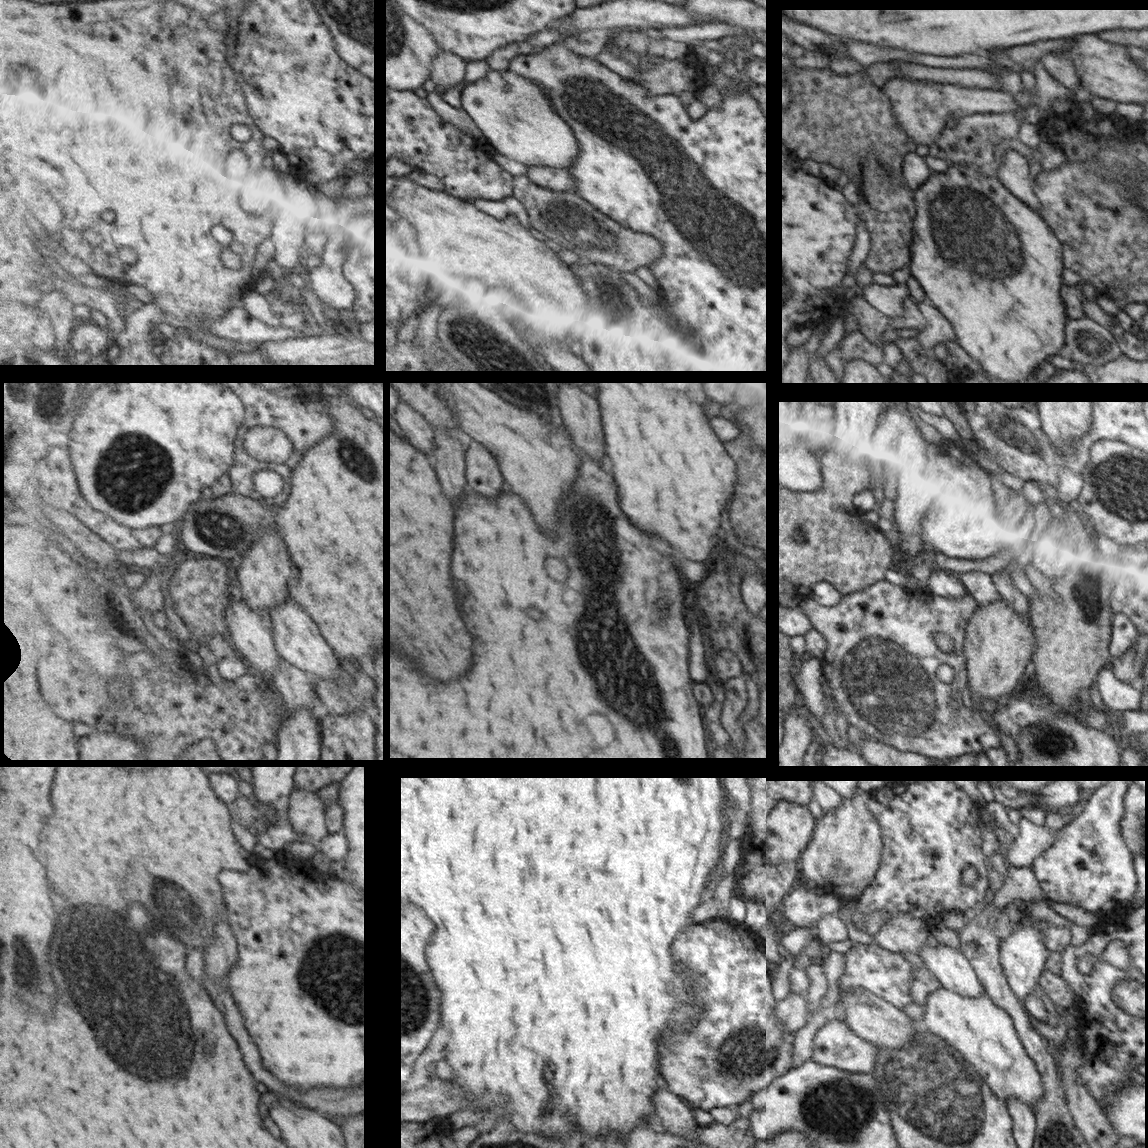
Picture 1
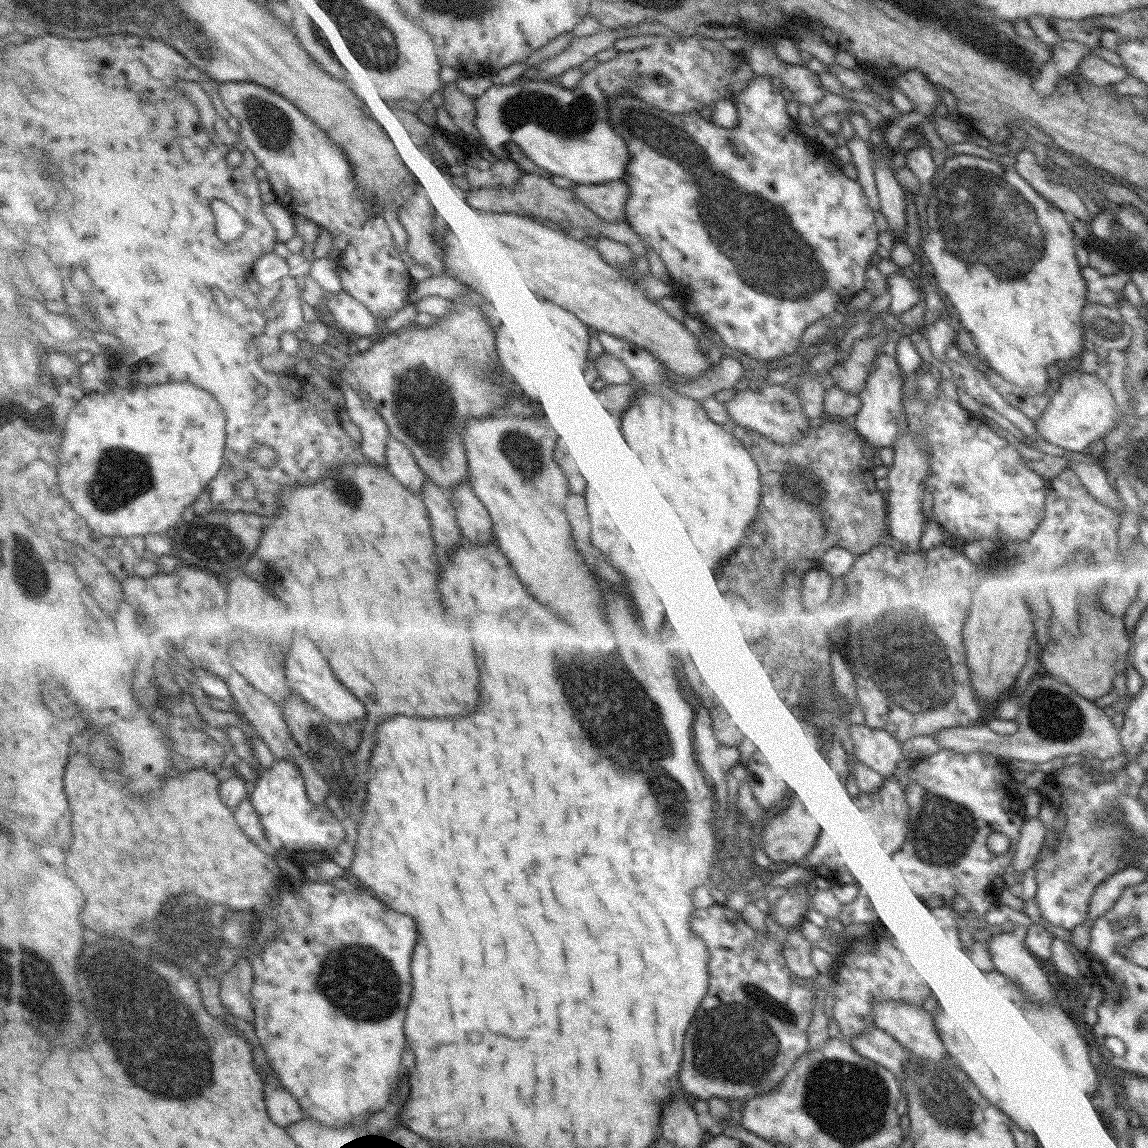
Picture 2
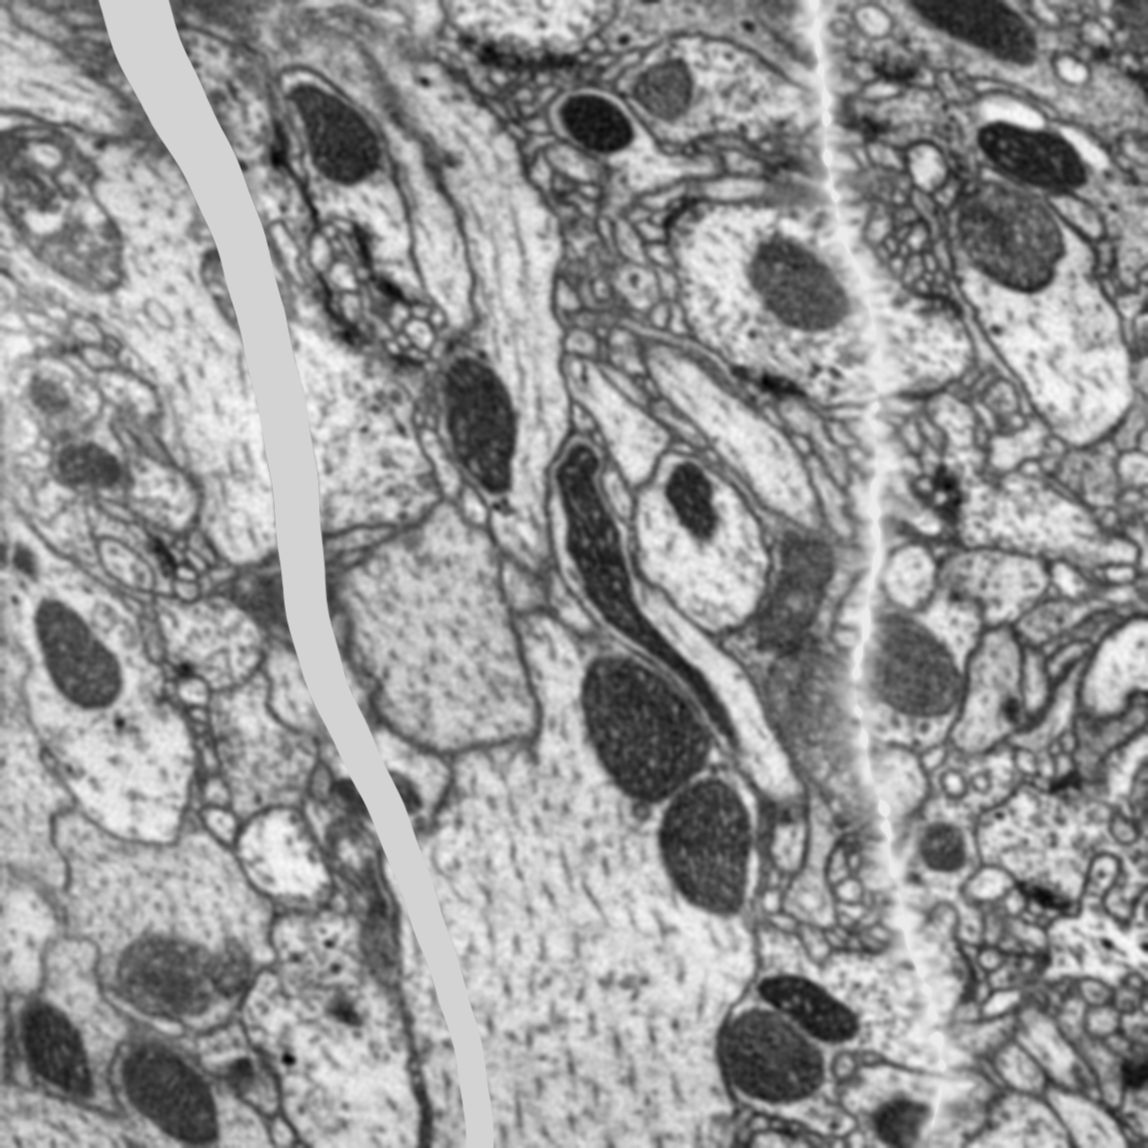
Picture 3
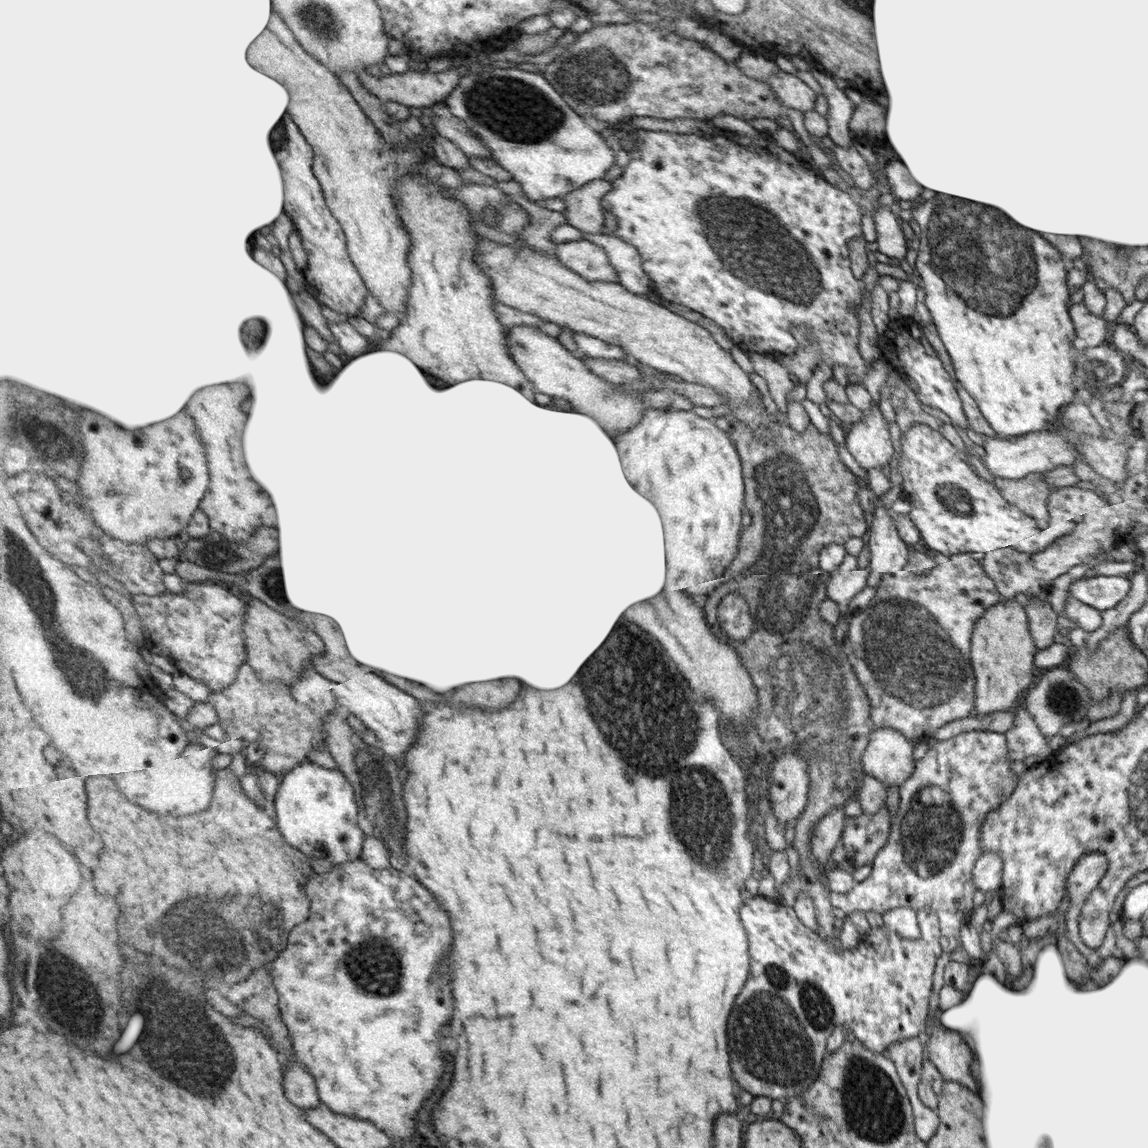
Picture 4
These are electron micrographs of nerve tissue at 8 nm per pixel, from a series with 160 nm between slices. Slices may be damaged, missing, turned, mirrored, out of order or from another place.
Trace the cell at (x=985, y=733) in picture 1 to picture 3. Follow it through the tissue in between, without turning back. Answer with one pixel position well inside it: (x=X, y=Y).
(x=913, y=665)

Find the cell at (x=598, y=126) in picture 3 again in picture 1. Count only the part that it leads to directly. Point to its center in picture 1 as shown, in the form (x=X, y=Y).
(x=515, y=113)

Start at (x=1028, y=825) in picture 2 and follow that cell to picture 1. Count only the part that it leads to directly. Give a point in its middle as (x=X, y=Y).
(x=1033, y=840)

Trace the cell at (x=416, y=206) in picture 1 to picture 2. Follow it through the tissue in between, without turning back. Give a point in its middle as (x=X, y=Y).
(x=564, y=270)

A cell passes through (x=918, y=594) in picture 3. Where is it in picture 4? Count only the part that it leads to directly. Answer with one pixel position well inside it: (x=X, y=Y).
(x=888, y=553)

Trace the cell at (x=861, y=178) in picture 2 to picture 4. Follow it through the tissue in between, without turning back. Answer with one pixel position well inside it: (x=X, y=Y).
(x=840, y=107)

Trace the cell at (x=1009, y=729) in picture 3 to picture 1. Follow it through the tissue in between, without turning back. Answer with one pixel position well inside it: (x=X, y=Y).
(x=998, y=644)

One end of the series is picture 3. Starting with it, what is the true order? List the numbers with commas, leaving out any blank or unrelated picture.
3, 4, 2, 1

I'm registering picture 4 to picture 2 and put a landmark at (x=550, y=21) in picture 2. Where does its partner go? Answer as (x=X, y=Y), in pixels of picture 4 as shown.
(x=510, y=8)

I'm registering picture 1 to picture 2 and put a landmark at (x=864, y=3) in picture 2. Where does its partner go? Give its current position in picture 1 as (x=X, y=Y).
(x=857, y=22)

